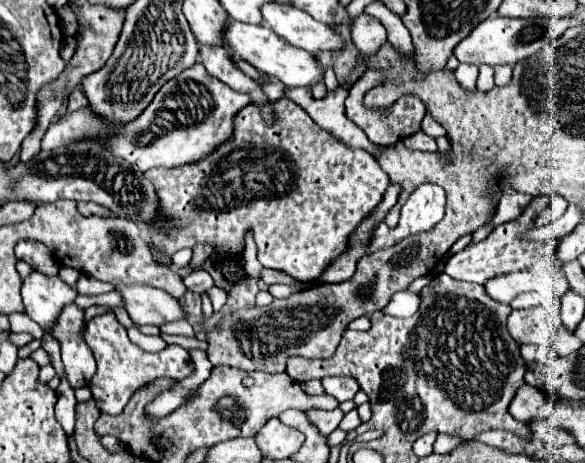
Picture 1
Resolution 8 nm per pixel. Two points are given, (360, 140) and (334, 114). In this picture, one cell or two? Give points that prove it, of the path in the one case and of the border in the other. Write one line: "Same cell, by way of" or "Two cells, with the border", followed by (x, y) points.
Same cell, by way of (358, 136), (344, 130)

